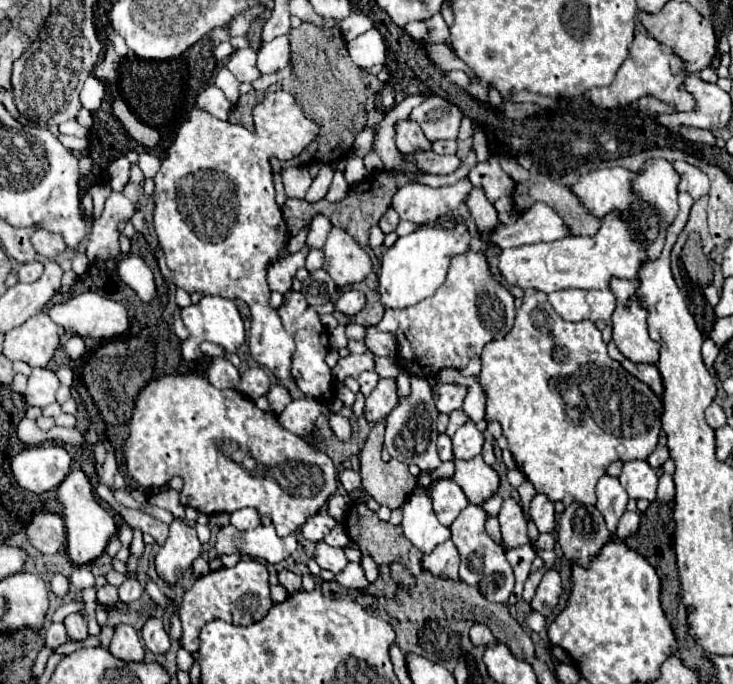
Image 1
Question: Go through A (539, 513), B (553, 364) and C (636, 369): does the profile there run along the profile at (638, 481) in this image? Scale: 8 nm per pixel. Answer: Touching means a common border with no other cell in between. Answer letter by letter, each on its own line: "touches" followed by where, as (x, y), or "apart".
A: apart
B: touches (635, 458)
C: apart

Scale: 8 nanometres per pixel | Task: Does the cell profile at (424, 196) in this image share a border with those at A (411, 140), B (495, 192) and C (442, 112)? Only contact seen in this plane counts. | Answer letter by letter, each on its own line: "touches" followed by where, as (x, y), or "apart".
A: apart
B: touches (471, 182)
C: apart

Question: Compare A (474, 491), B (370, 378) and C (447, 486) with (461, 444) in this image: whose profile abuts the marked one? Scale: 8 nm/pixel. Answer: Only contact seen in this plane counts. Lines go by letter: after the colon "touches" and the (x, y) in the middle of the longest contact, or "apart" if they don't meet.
A: touches (466, 459)
B: apart
C: apart

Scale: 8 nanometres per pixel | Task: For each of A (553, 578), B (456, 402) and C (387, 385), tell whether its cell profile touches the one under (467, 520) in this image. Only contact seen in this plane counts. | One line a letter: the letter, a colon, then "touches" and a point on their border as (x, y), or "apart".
A: apart
B: apart
C: apart

